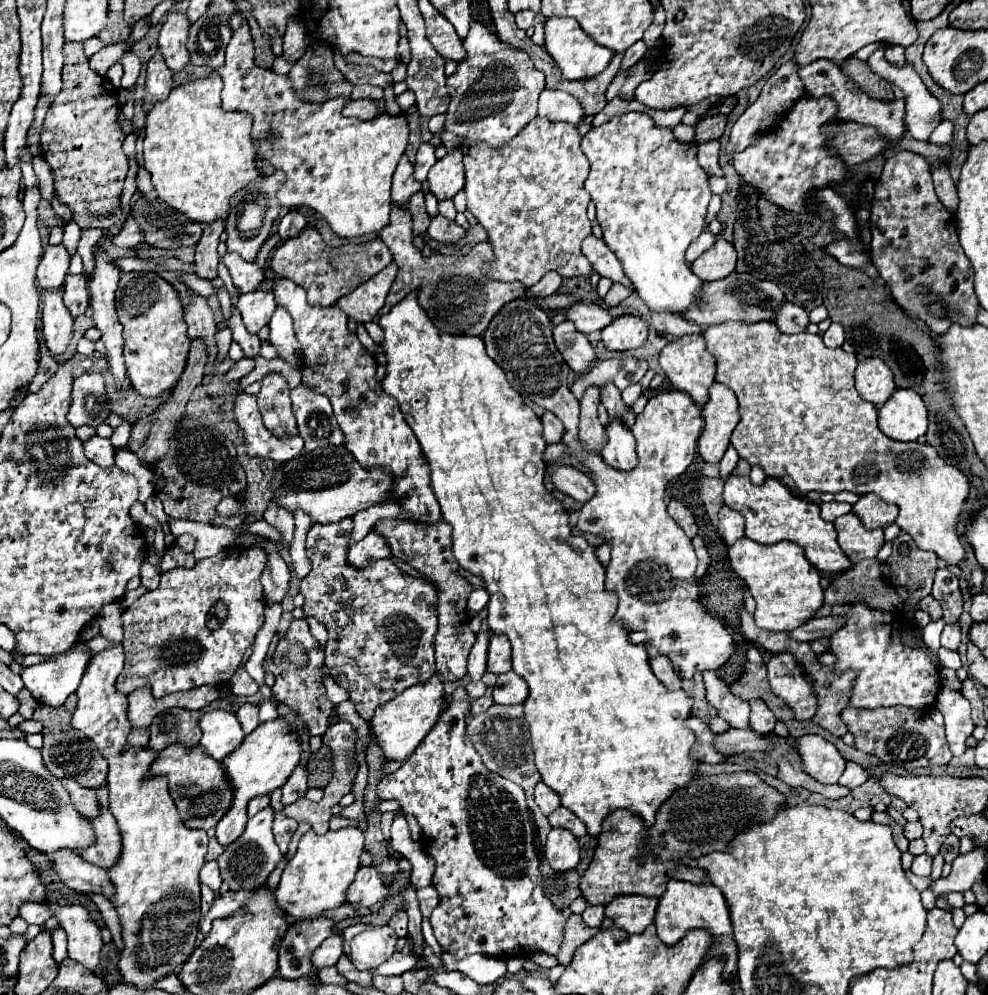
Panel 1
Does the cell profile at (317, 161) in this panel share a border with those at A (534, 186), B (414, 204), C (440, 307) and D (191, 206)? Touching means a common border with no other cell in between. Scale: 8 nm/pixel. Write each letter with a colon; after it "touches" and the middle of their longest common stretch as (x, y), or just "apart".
A: apart
B: apart
C: touches (388, 220)
D: touches (237, 110)

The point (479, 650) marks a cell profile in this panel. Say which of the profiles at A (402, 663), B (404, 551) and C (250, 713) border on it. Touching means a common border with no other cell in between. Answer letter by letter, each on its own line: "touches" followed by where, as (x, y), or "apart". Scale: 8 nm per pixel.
A: apart
B: touches (468, 654)
C: apart

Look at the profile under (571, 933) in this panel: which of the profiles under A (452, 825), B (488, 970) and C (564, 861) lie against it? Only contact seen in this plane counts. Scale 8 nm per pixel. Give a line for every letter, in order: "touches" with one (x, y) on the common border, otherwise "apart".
A: touches (562, 938)
B: apart
C: apart

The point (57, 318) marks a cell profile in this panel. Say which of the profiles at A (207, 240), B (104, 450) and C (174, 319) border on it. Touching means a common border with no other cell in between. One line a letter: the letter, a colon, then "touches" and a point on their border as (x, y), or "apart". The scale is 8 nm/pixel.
A: apart
B: apart
C: apart

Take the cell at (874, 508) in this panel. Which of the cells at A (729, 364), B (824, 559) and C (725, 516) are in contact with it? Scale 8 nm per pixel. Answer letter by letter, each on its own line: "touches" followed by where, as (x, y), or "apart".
A: touches (884, 501)
B: apart
C: apart

